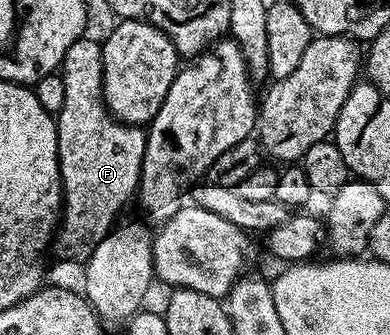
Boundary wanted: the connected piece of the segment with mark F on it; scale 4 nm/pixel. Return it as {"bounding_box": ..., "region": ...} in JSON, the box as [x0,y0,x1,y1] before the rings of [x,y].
{"bounding_box":[50,37,148,261],"region":[[[85,37],[83,39],[79,39],[78,41],[74,41],[74,45],[70,45],[70,49],[66,49],[66,57],[64,58],[64,62],[62,64],[62,74],[64,77],[64,84],[66,85],[66,98],[62,101],[62,109],[55,116],[56,121],[56,132],[58,133],[58,157],[60,158],[60,190],[62,192],[62,210],[60,213],[60,221],[56,229],[56,234],[50,244],[51,250],[54,252],[56,250],[56,255],[60,259],[80,259],[79,261],[87,260],[89,255],[94,253],[94,249],[101,241],[104,240],[105,237],[113,230],[112,227],[116,223],[116,218],[120,215],[120,210],[123,209],[124,206],[127,205],[128,202],[133,202],[134,196],[137,194],[138,188],[140,186],[140,174],[142,173],[142,161],[144,160],[144,150],[146,149],[146,141],[148,140],[145,128],[140,125],[129,125],[127,123],[122,123],[117,121],[114,116],[112,116],[112,112],[108,110],[107,105],[104,104],[104,74],[102,73],[102,53],[100,52],[100,43],[97,40],[92,40],[91,37]]]}

